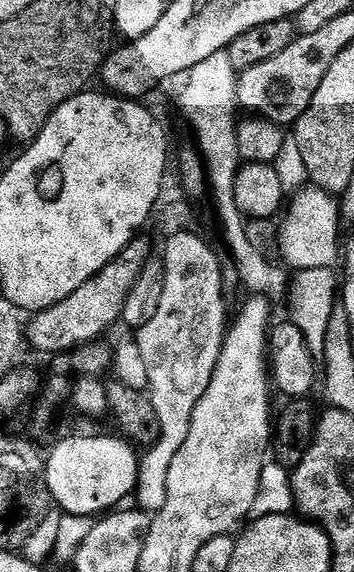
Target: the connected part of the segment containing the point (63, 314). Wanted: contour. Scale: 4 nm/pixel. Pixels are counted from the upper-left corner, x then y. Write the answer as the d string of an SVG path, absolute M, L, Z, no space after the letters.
M136 238L102 268L85 286L77 286L69 298L61 298L48 308L34 313L25 324L25 340L39 352L64 352L69 354L84 344L102 341L110 333L116 323L122 321L125 310L125 298L129 298L129 290L141 276L141 270L152 259L151 244L142 238Z

